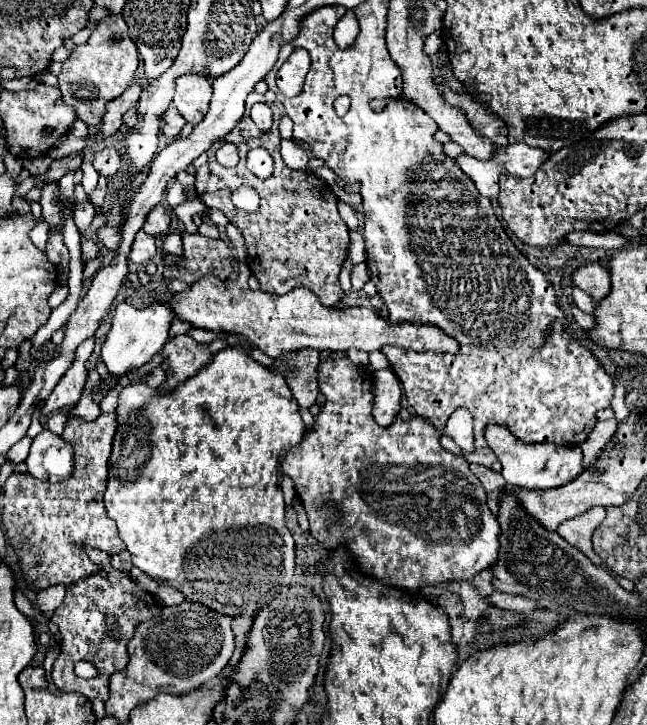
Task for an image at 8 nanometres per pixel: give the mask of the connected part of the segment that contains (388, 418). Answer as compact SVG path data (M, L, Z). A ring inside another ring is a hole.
M391 369L375 373L373 379L373 417L379 427L389 427L401 411L401 385Z

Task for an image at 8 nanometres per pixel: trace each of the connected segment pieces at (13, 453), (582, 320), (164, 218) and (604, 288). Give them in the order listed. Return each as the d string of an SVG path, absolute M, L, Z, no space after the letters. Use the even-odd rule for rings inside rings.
M25 435L25 437L23 437L8 451L6 460L14 463L15 465L24 462L28 456L32 440L32 438Z
M571 305L571 315L575 317L575 321L577 321L579 327L583 327L583 329L593 329L595 327L595 317L581 313L581 309L577 309L575 305Z
M157 205L147 215L147 219L143 223L143 231L149 233L149 235L153 235L153 237L161 237L161 235L165 235L169 231L169 221L171 221L171 217L169 217L167 209L163 205Z
M599 263L581 265L573 273L573 283L579 289L583 289L587 295L591 295L595 303L599 303L601 299L605 299L605 295L609 295L609 287L611 287L609 271L605 267L601 267Z

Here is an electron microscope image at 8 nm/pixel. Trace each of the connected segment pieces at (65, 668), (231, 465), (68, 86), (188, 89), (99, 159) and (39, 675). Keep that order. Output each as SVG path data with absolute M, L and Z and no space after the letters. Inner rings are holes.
M89 547L87 553L95 563L101 563L103 569L97 575L77 581L73 587L67 589L63 603L53 613L51 621L59 627L63 635L61 653L53 665L53 681L63 691L75 691L85 695L87 699L107 699L107 681L109 677L123 669L129 661L127 643L133 637L135 627L151 619L155 613L161 611L157 601L151 593L139 589L139 585L129 577L129 573L117 571L111 565L111 557L99 549ZM77 661L91 661L97 669L97 677L93 679L79 679L75 675Z
M227 347L213 355L213 363L207 363L197 375L189 377L185 383L181 383L177 389L167 393L155 393L145 403L139 403L137 383L125 387L119 393L117 403L117 435L113 437L113 451L109 457L109 479L107 479L107 491L105 491L105 509L111 519L115 519L119 527L119 535L127 545L127 551L131 553L131 563L141 569L143 573L151 575L159 585L171 585L179 589L185 597L199 601L219 613L225 615L255 615L265 603L271 603L285 587L289 587L289 581L293 577L295 567L295 541L285 525L285 505L283 505L283 493L281 493L281 459L289 449L301 443L305 435L305 423L299 413L299 405L293 399L289 385L285 381L285 375L279 371L271 371L257 363L251 355L243 353L239 347Z
M109 15L97 23L89 41L75 47L73 55L63 63L63 69L59 73L59 89L65 103L69 103L77 111L77 119L81 119L87 127L97 127L101 125L105 105L117 99L129 87L137 65L139 53L135 43L129 39L123 17Z
M183 75L177 79L175 87L175 107L187 119L187 123L197 125L209 111L211 101L211 81L201 75Z
M103 147L101 151L95 153L95 159L93 159L93 167L99 175L105 175L105 177L113 177L117 173L121 165L121 155L113 149L113 147Z
M27 667L27 669L23 669L21 675L19 675L19 685L23 689L27 689L27 687L47 687L45 669L43 667Z

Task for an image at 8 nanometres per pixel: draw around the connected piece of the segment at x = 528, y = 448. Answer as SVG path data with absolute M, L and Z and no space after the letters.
M491 425L485 431L485 439L497 459L503 465L503 477L511 487L527 489L527 491L545 491L545 489L555 489L565 483L571 483L577 475L581 475L581 449L577 447L555 447L549 443L523 443L517 437L513 437L511 431L505 427Z

